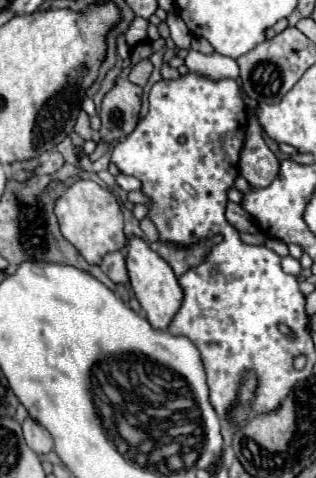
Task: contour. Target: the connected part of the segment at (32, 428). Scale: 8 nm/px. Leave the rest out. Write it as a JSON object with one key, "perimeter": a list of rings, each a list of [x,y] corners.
{"perimeter":[[[31,416],[25,418],[21,428],[23,428],[23,438],[25,438],[27,446],[35,454],[45,456],[45,454],[49,454],[53,450],[53,438],[51,438],[51,434],[39,422],[35,422]]]}

